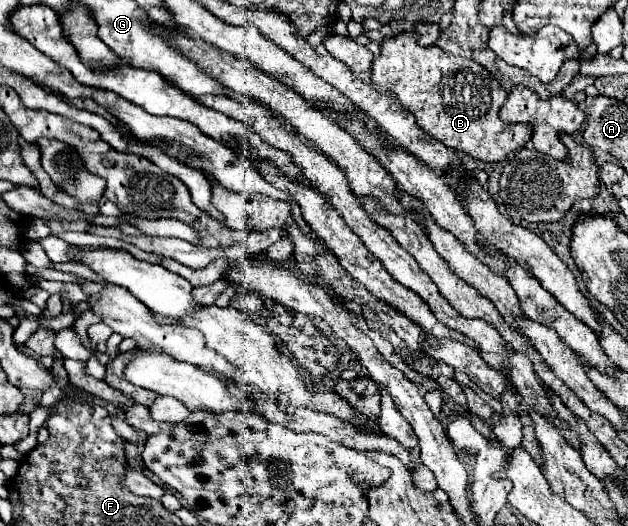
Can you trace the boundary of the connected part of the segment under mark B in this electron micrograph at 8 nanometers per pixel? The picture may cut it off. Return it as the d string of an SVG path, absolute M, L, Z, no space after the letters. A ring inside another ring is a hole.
M416 32L398 34L392 38L384 38L380 44L382 52L372 62L372 82L378 90L392 92L394 98L400 100L400 104L416 116L416 124L428 132L432 138L440 140L444 146L452 150L460 150L472 158L484 160L484 162L498 162L506 158L506 154L522 148L532 138L530 124L506 124L498 118L498 110L502 108L506 100L504 88L494 80L494 76L476 64L470 58L462 56L450 56L442 52L438 46L420 46Z

